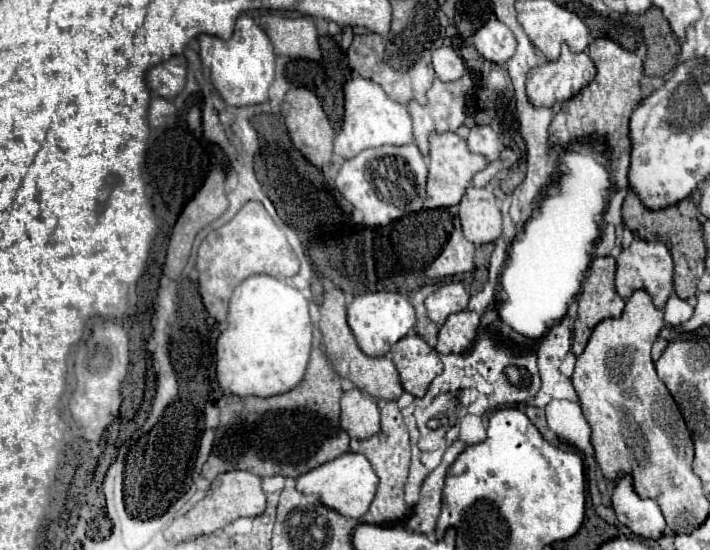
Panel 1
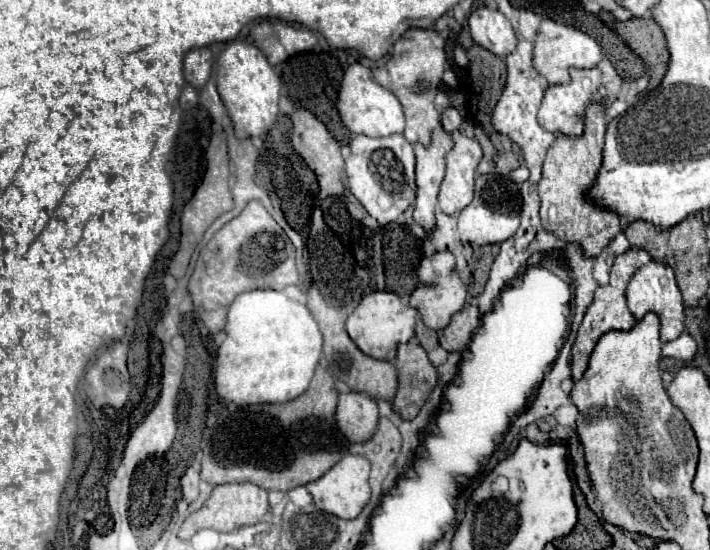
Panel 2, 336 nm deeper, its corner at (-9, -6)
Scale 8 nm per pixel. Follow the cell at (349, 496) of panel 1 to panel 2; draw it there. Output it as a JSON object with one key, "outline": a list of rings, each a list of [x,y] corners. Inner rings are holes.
{"outline":[[[345,454],[329,472],[325,472],[321,478],[309,482],[305,488],[313,496],[313,502],[319,510],[325,510],[329,514],[335,514],[335,516],[347,518],[347,520],[357,518],[357,514],[367,506],[367,502],[371,498],[369,460],[365,456]]]}

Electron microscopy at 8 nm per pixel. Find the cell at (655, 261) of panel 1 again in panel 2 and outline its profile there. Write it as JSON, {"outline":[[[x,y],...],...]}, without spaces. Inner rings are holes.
{"outline":[[[651,260],[647,266],[639,268],[633,274],[633,278],[629,280],[629,286],[627,286],[627,306],[637,320],[641,320],[647,312],[655,312],[659,316],[659,320],[661,320],[661,342],[671,342],[685,332],[683,298],[679,288],[677,288],[677,282],[675,282],[673,268],[667,264],[659,264],[655,260]]]}

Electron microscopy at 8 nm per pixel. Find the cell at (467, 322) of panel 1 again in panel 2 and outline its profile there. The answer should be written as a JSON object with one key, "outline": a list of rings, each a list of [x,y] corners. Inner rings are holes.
{"outline":[[[465,306],[463,310],[455,312],[449,326],[441,330],[439,342],[447,352],[463,352],[469,346],[471,334],[479,326],[479,310],[477,306]]]}

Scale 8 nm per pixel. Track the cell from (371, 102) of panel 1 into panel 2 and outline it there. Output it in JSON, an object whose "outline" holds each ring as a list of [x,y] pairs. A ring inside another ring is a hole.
{"outline":[[[355,62],[351,64],[345,74],[337,96],[337,110],[343,120],[343,124],[353,134],[365,134],[365,136],[389,136],[389,134],[401,134],[405,130],[405,118],[399,100],[393,92],[379,86],[373,80],[373,74],[363,64]]]}

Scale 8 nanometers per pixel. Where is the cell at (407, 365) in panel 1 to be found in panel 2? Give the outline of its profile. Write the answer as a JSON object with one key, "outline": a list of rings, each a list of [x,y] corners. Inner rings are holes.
{"outline":[[[415,342],[399,346],[395,368],[399,388],[393,398],[393,410],[403,420],[413,420],[429,398],[431,390],[437,386],[437,370],[429,362],[427,352]]]}

